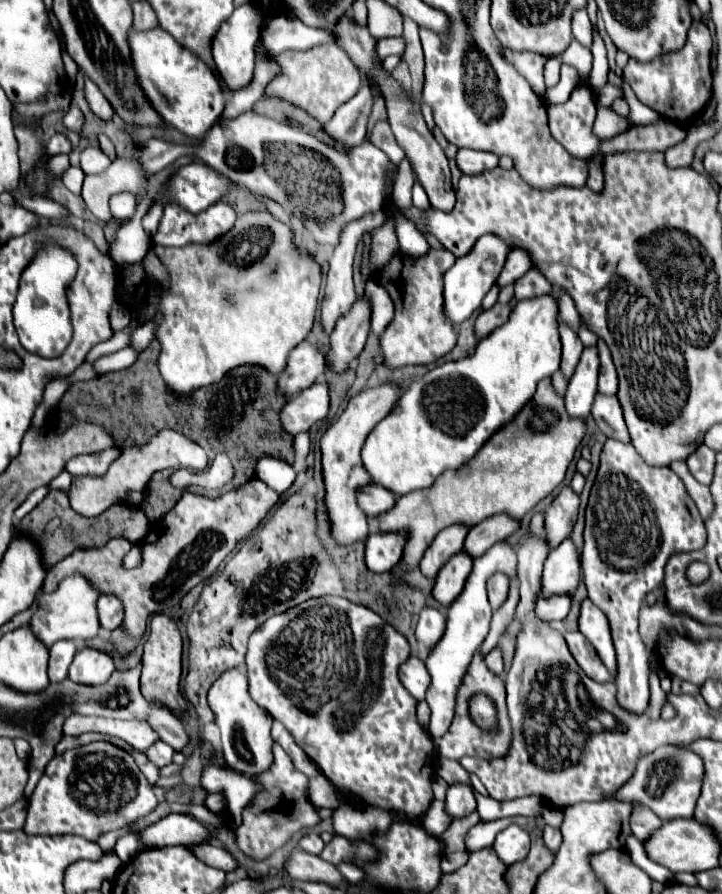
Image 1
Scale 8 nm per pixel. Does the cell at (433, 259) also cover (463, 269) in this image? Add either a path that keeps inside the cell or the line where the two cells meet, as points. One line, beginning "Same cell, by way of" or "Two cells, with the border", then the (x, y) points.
Two cells, with the border (457, 259), (443, 277), (443, 313), (451, 323), (458, 327)

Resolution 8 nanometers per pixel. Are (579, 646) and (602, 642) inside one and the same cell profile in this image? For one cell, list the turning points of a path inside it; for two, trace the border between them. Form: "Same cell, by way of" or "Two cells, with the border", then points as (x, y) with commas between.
Two cells, with the border (579, 631), (596, 649), (598, 656), (602, 659), (604, 666), (606, 666), (610, 673), (611, 681)

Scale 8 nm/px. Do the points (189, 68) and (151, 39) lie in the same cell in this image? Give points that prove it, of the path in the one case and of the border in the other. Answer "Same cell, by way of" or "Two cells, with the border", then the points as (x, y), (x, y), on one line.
Same cell, by way of (176, 70), (171, 61)

